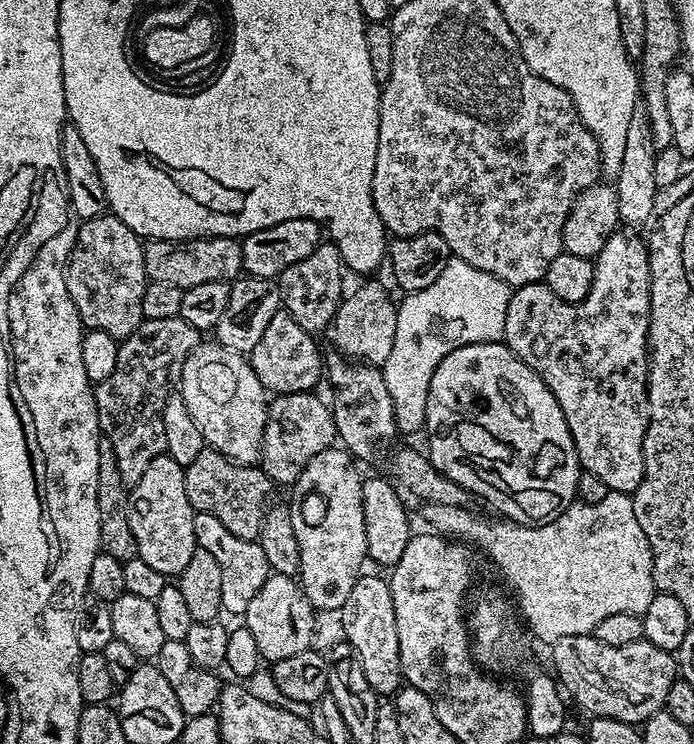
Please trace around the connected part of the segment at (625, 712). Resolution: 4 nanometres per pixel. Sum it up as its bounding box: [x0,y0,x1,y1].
[550,634,678,726]

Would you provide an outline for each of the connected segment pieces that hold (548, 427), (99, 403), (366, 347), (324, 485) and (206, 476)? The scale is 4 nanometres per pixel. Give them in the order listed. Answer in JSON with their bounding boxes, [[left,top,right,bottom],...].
[[426,344,582,515],[95,315,202,486],[336,284,398,366],[291,446,368,610],[184,446,274,540]]

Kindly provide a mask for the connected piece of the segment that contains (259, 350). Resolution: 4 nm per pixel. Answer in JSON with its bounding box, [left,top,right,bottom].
[250,310,326,393]

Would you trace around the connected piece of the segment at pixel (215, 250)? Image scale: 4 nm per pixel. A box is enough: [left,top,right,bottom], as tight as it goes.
[144,236,244,288]

